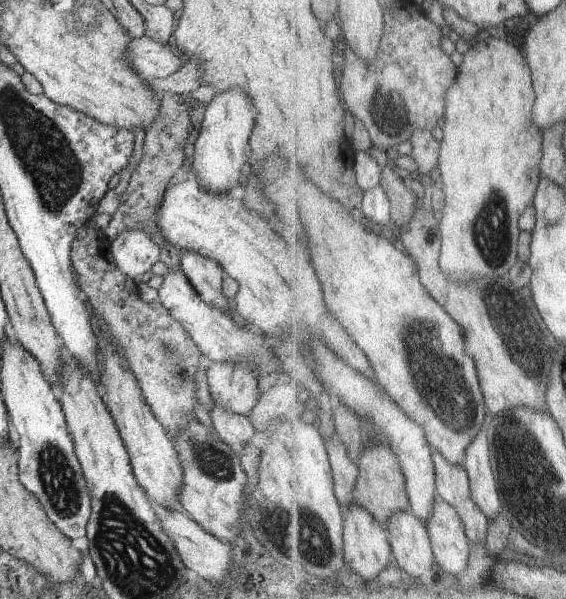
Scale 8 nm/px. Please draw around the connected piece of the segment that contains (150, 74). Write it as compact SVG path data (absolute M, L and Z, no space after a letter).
M145 35L131 39L127 46L127 60L147 84L175 74L187 62L183 54L177 56L172 52L169 42L163 44Z

